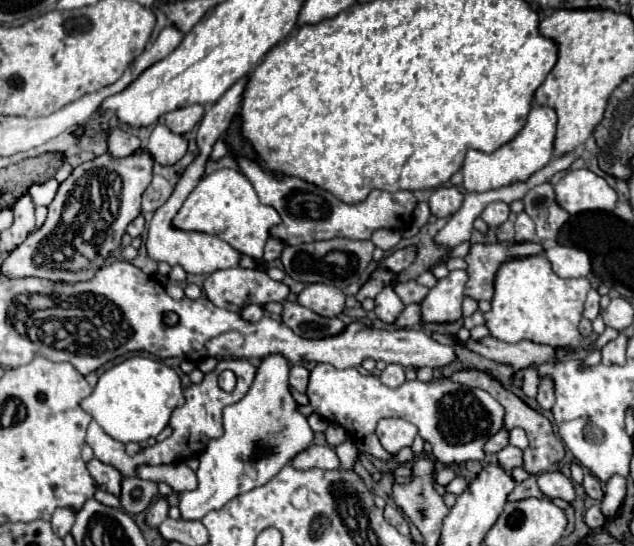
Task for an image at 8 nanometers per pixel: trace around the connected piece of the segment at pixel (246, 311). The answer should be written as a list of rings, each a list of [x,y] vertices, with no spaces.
[[[249,304],[247,308],[243,308],[243,312],[241,312],[241,318],[245,320],[245,322],[259,322],[261,318],[265,316],[265,312],[263,312],[263,308],[261,306],[257,306],[257,304]]]

